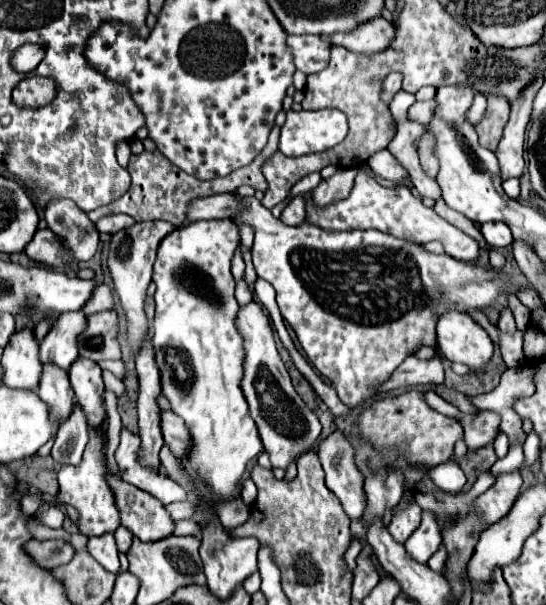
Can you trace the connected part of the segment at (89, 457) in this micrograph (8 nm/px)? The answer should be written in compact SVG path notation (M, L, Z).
M89 428L89 444L85 446L83 460L79 466L61 466L59 470L59 500L71 504L79 510L79 532L85 536L101 536L105 532L115 532L119 522L119 512L113 502L113 490L105 480L105 434L103 430Z

